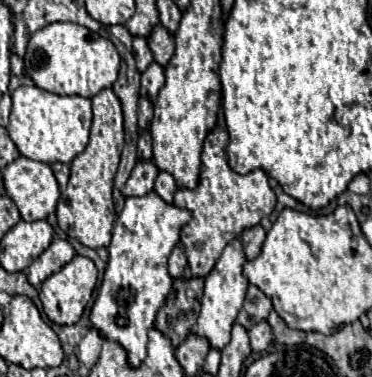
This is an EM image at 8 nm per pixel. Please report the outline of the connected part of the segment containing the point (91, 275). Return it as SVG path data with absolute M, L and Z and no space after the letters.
M75 255L67 265L63 265L57 273L53 273L51 277L47 277L41 283L39 299L43 303L45 315L53 323L59 323L59 325L73 325L73 323L77 323L79 317L85 311L85 305L91 299L95 283L97 283L97 267L95 267L95 263L89 257Z

